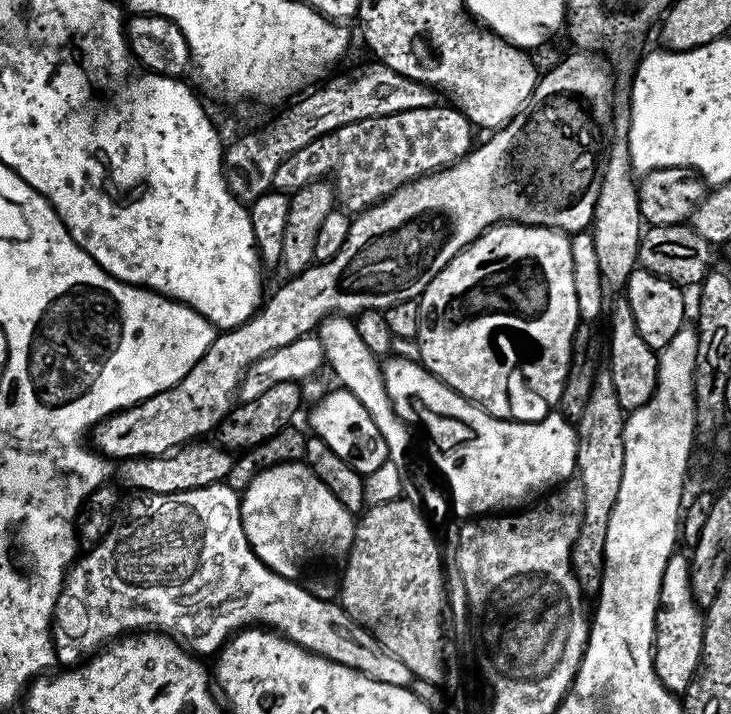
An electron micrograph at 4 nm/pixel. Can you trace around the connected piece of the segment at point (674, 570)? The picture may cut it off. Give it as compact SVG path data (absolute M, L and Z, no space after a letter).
M675 552L666 566L661 583L661 609L657 611L658 631L655 642L655 670L664 687L682 694L699 669L704 645L705 617L692 596L691 559Z

